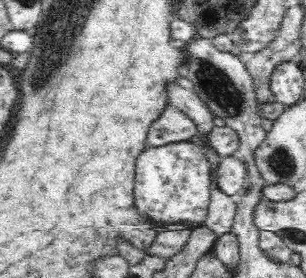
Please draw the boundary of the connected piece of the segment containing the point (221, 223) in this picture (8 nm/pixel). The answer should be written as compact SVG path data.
M215 180L212 182L211 192L212 199L205 225L215 233L215 238L218 239L220 236L232 232L237 207L233 198L227 197L225 193L221 192Z

